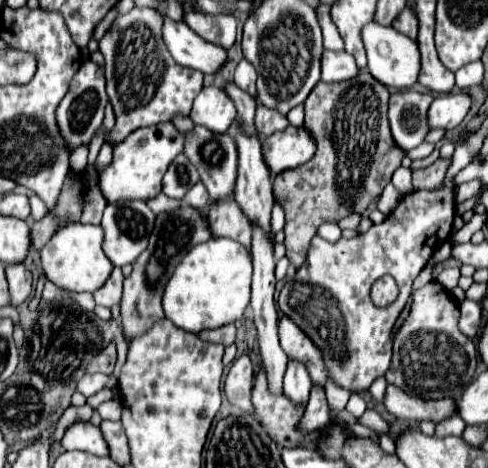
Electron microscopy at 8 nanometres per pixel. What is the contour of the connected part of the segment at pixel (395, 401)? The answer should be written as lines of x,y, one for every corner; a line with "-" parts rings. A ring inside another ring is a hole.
388,385
384,405
396,419
402,419
408,423
420,423
420,421
440,423
440,421
450,419
452,415
458,413
452,407
452,399
422,401
422,399
406,395
404,391
400,391
394,385

